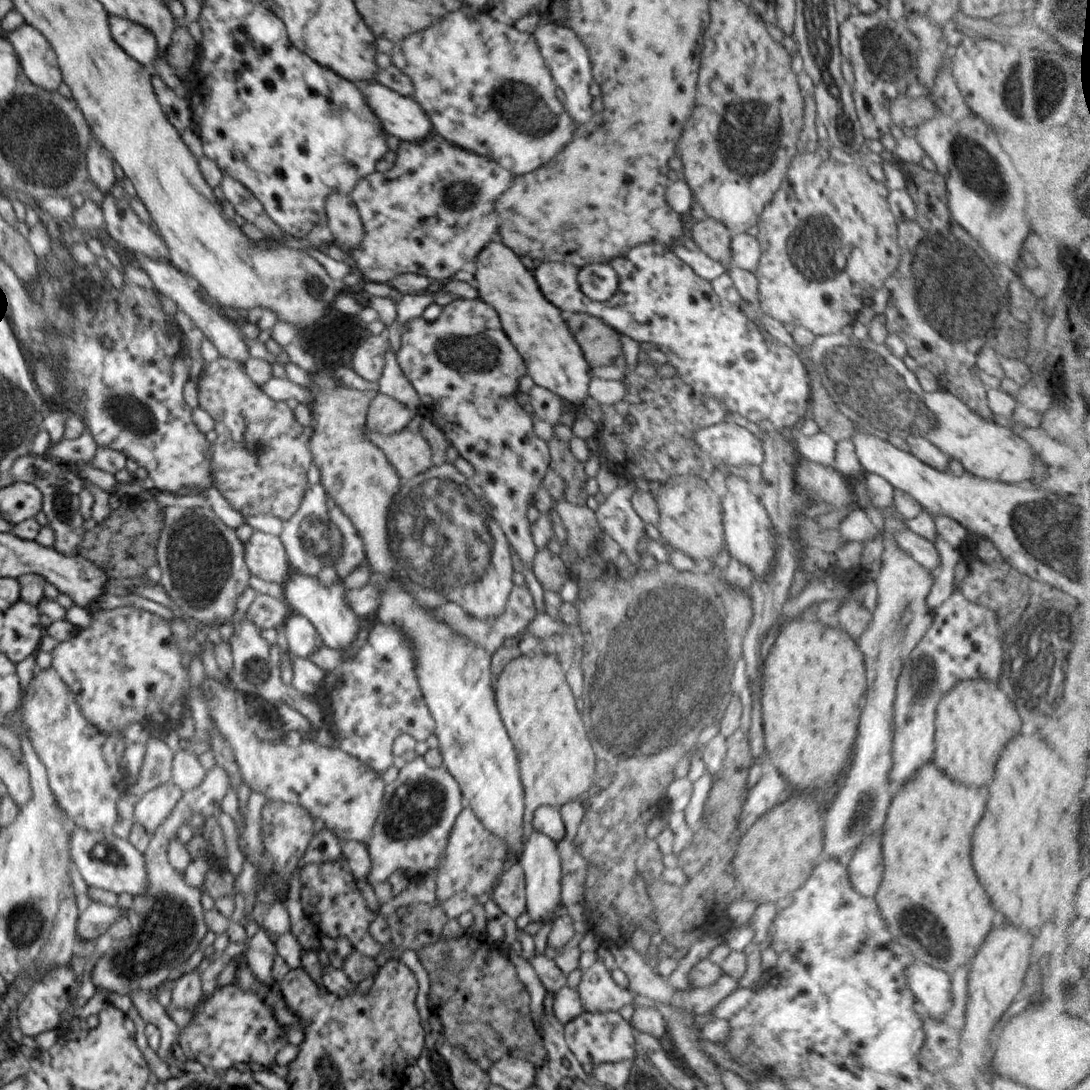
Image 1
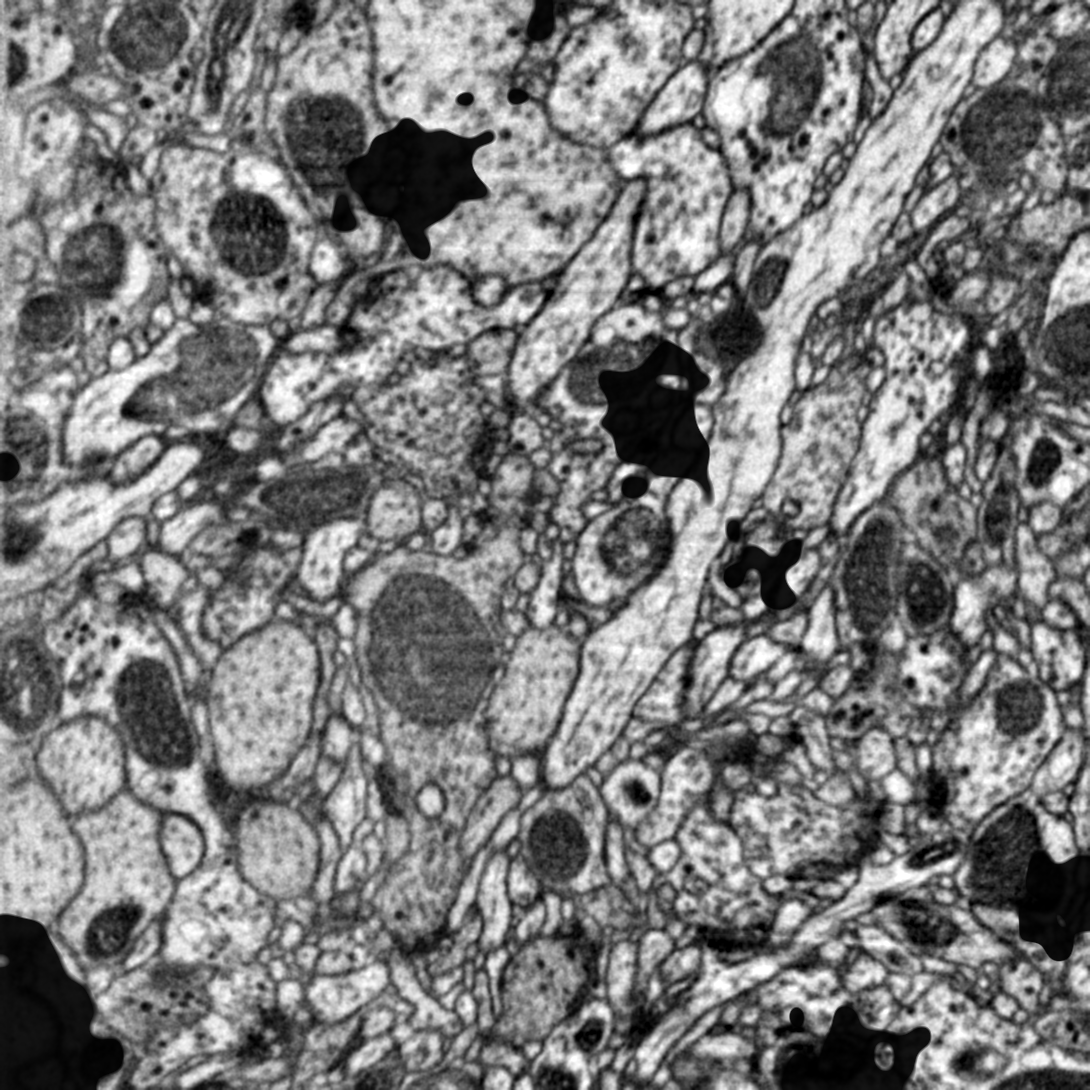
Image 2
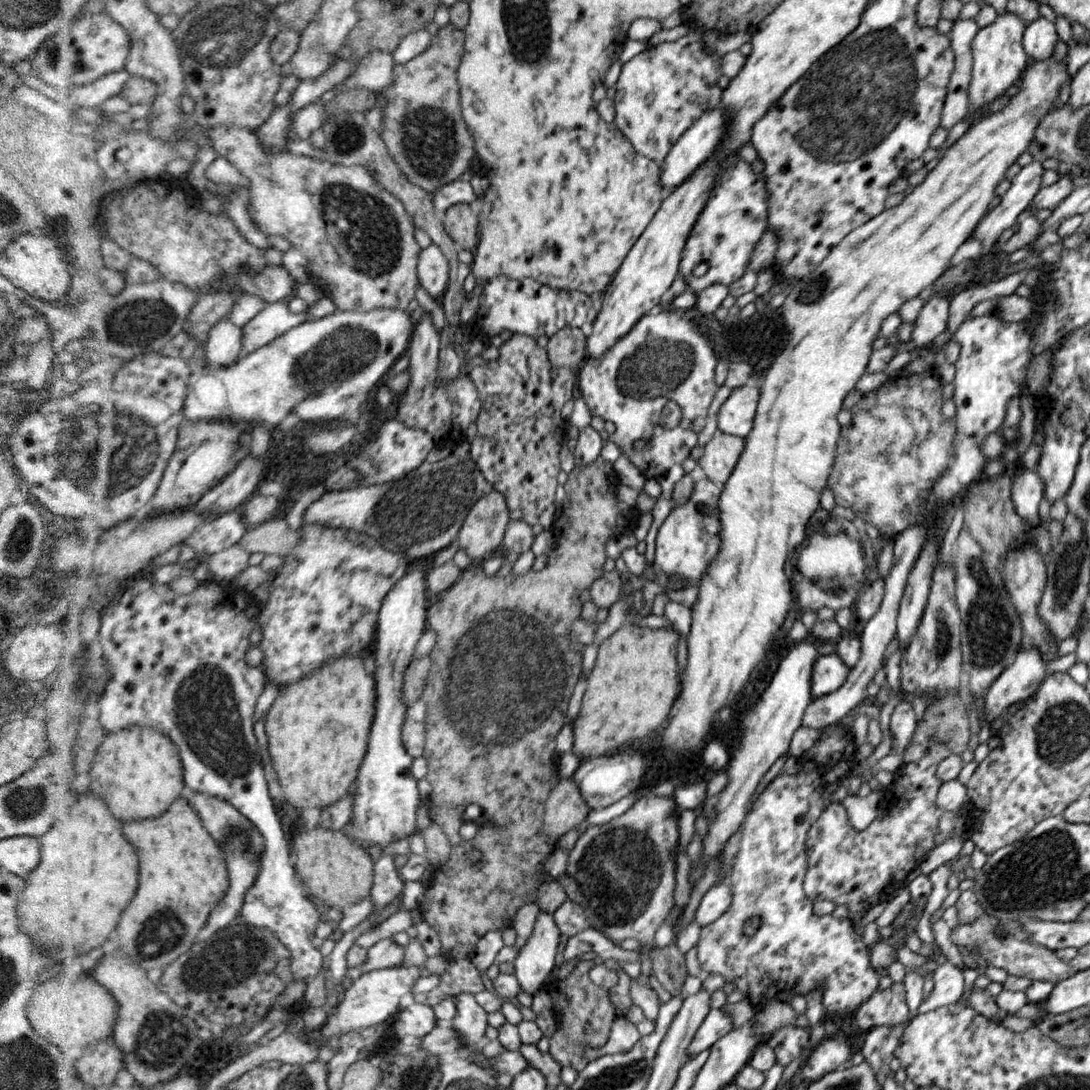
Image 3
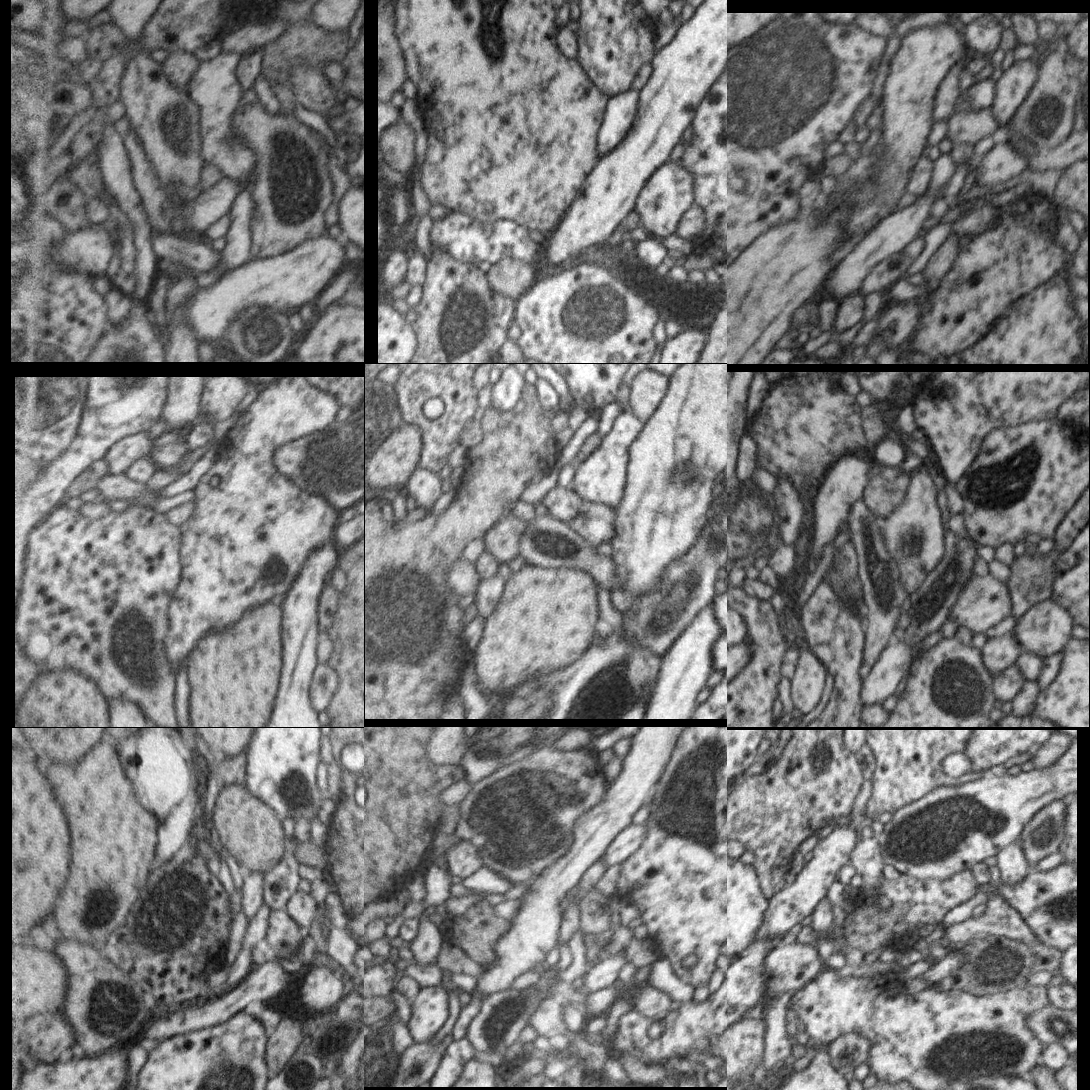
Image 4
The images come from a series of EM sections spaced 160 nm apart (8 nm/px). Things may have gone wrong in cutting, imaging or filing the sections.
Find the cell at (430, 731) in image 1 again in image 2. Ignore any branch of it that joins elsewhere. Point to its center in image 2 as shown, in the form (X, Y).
(662, 703)

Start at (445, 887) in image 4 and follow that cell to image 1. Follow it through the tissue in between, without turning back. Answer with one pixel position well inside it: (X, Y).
(540, 856)

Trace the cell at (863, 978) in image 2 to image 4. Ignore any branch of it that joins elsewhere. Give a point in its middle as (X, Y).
(788, 969)

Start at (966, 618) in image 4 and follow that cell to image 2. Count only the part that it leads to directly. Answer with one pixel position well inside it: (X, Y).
(1074, 595)

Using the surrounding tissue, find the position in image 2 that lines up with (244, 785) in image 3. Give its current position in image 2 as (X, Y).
(180, 788)

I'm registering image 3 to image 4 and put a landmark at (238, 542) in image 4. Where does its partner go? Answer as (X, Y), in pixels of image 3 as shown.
(313, 611)

